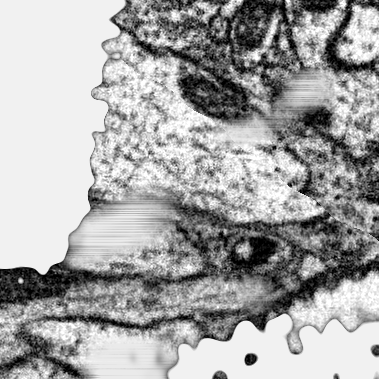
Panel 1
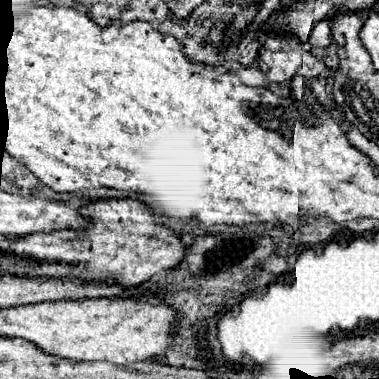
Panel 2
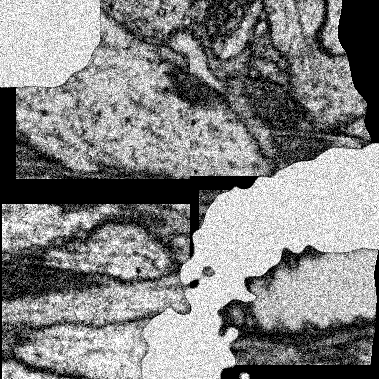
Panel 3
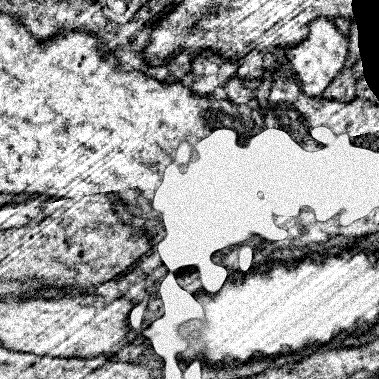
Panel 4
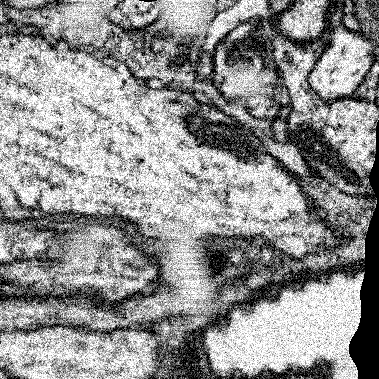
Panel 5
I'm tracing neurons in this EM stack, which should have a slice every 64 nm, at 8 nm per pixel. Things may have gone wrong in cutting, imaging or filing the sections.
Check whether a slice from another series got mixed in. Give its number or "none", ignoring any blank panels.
none

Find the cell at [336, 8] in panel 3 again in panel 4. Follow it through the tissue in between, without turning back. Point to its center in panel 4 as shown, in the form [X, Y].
[317, 60]

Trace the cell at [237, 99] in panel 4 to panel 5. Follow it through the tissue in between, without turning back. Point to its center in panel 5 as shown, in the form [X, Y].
[261, 106]

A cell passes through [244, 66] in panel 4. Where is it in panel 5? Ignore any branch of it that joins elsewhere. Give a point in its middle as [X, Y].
[269, 76]

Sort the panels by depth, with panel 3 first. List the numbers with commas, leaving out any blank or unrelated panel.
3, 1, 5, 2, 4

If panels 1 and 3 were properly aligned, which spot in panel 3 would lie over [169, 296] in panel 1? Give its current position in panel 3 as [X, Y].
[122, 298]

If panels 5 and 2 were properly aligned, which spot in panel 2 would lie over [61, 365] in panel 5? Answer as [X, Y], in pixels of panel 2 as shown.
[98, 337]

